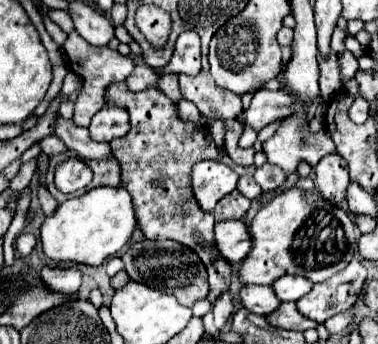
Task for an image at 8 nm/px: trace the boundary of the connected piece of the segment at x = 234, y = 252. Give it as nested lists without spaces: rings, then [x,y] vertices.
[[[226,220],[216,224],[216,246],[224,258],[228,258],[230,264],[240,264],[250,248],[252,248],[252,236],[248,226],[242,220]]]

